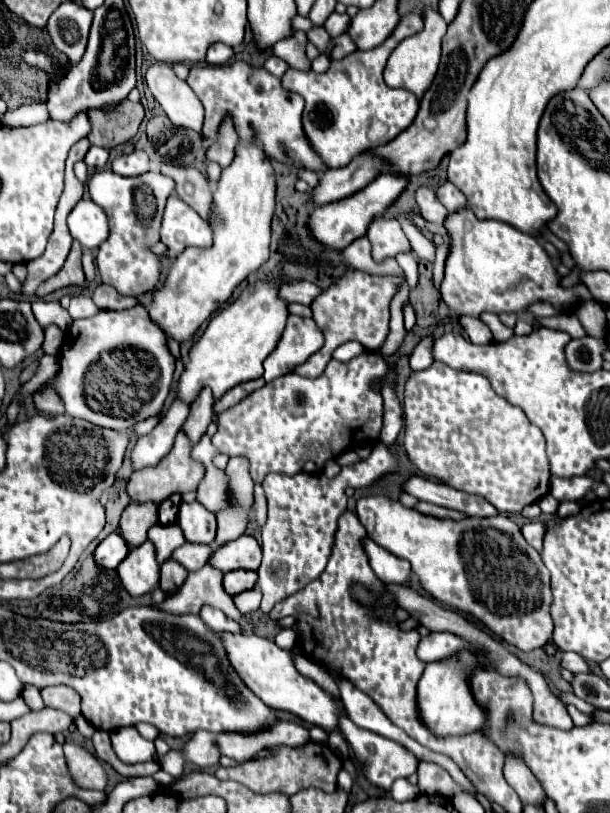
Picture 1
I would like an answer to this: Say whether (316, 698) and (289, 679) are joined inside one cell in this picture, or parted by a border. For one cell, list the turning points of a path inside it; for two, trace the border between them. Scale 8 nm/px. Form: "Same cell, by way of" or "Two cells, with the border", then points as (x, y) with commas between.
Same cell, by way of (317, 705)

